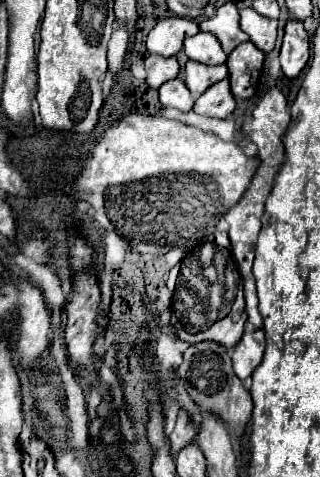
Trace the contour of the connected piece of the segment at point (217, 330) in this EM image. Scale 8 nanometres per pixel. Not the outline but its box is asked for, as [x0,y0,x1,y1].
[179,313,246,347]

